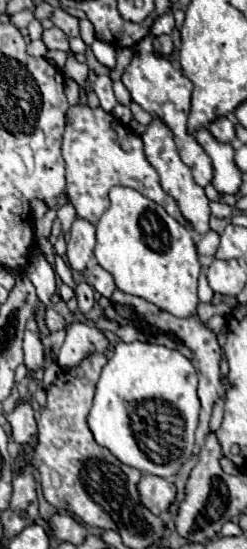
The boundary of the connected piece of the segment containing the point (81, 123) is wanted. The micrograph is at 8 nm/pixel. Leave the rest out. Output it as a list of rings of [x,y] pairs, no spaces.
[[[73,106],[67,112],[67,126],[63,134],[63,158],[67,166],[67,188],[65,194],[69,202],[75,206],[77,216],[89,222],[97,222],[101,214],[107,210],[107,194],[111,186],[129,186],[143,196],[151,198],[159,206],[163,206],[179,224],[187,226],[181,216],[175,200],[163,192],[159,184],[159,176],[155,168],[147,162],[143,154],[143,140],[129,128],[125,128],[113,114],[107,114],[103,108],[89,106]]]

